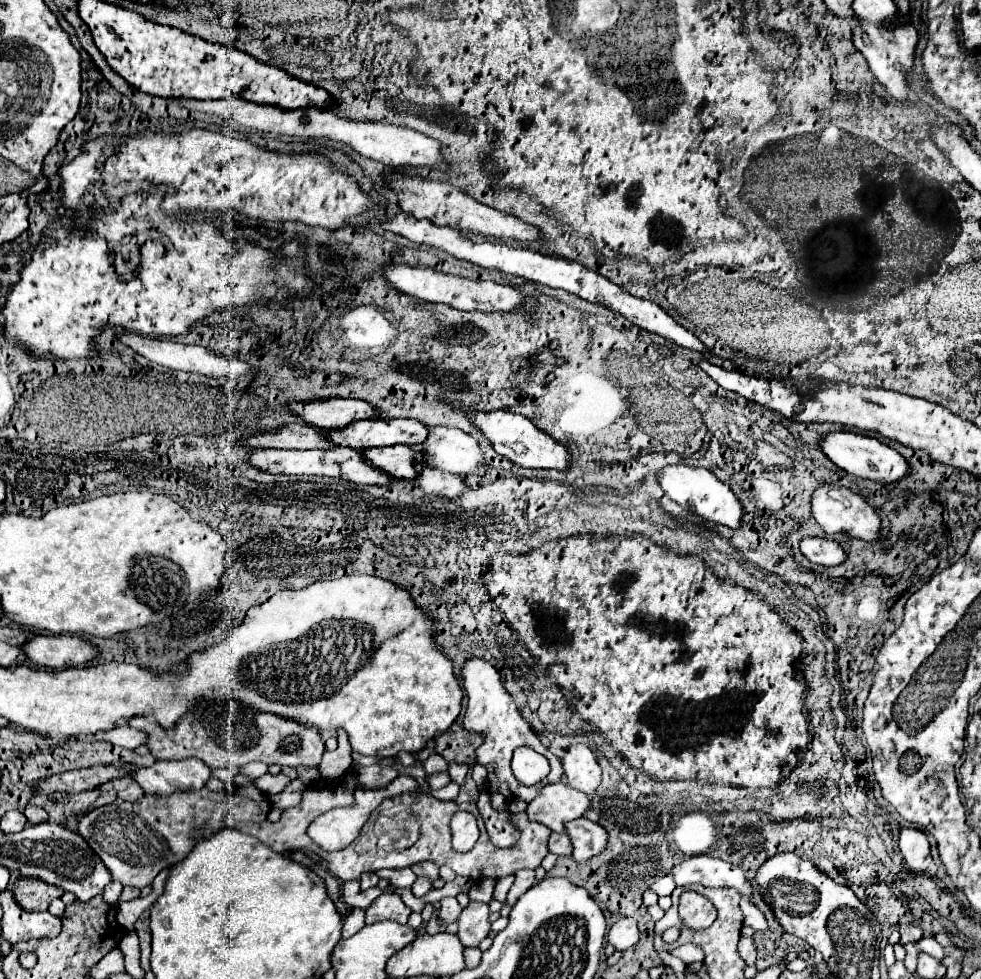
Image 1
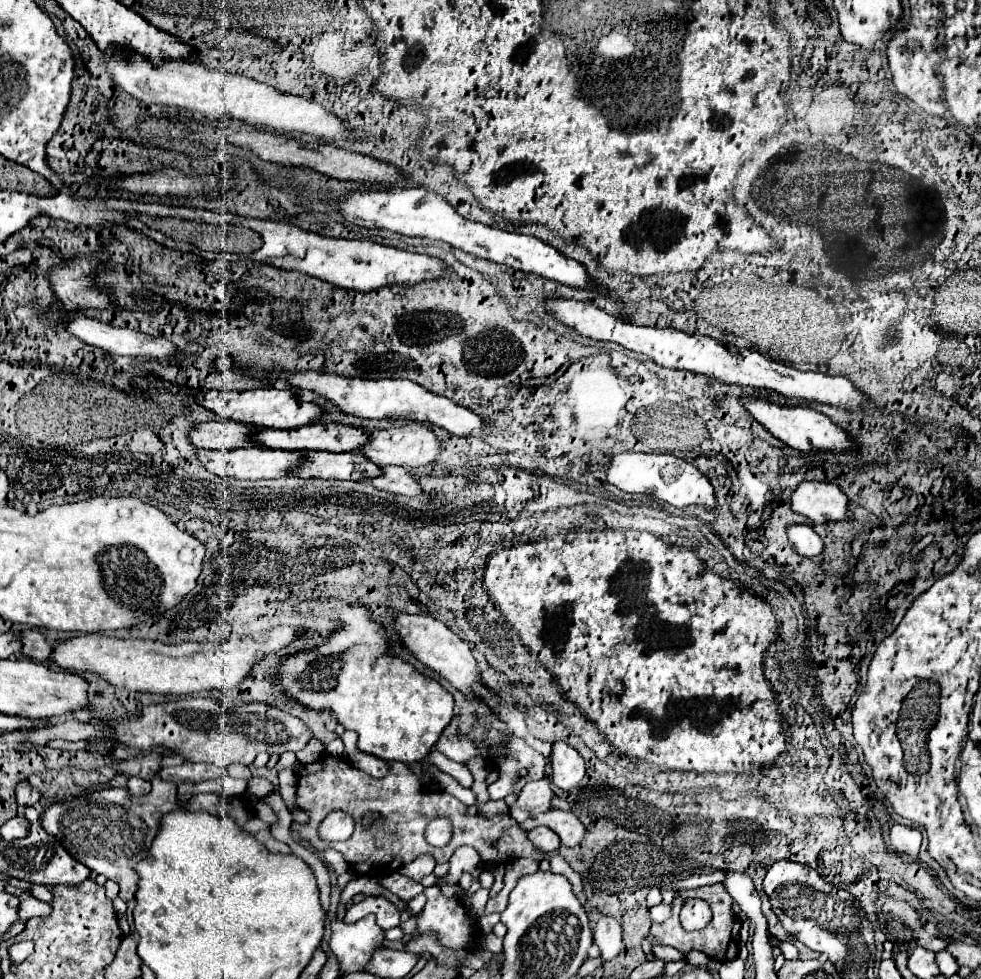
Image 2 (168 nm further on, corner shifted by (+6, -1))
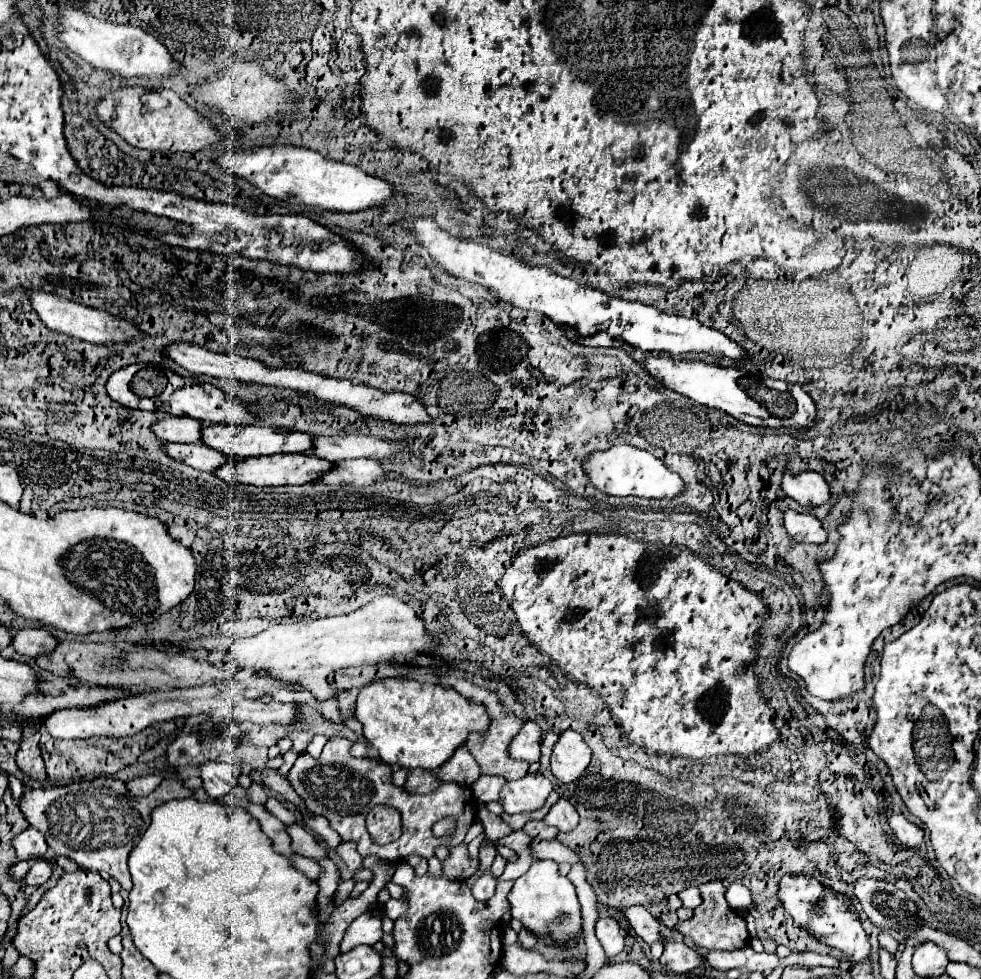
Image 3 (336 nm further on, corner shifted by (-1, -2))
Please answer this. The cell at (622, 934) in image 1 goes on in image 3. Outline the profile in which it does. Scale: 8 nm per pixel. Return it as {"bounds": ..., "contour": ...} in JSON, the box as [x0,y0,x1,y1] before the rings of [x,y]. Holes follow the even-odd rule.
{"bounds":[595,916,625,958],"contour":[[[601,916],[597,920],[595,932],[597,932],[597,940],[601,942],[607,958],[613,958],[613,956],[617,956],[623,950],[623,938],[625,938],[625,934],[623,934],[623,930],[617,924],[615,918]]]}

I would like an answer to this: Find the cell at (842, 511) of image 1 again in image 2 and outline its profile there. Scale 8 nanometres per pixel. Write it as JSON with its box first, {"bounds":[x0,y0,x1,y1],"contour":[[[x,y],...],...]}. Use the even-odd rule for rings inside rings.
{"bounds":[790,481,848,523],"contour":[[[802,481],[790,495],[794,513],[802,513],[812,523],[842,521],[848,513],[848,499],[834,483]]]}

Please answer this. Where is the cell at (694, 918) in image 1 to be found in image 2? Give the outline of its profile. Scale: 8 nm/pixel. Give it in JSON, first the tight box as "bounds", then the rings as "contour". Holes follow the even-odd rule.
{"bounds":[680,899,712,931],"contour":[[[690,899],[690,901],[686,901],[686,905],[682,907],[682,913],[680,913],[680,921],[682,921],[682,927],[686,931],[704,929],[711,919],[712,911],[708,907],[708,903],[702,901],[702,899]]]}

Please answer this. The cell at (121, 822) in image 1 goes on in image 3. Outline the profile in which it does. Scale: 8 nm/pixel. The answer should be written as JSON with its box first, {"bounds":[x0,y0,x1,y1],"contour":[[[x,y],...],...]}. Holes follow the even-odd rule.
{"bounds":[21,778,191,902],"contour":[[[95,778],[95,780],[83,780],[69,786],[55,786],[55,788],[25,788],[21,810],[31,826],[35,826],[41,834],[45,834],[49,846],[53,848],[55,856],[67,856],[73,858],[81,868],[101,872],[105,870],[121,884],[121,896],[127,902],[129,892],[133,888],[127,858],[129,852],[135,848],[135,844],[141,840],[145,830],[151,824],[151,812],[169,802],[169,800],[181,800],[187,798],[191,790],[187,790],[183,784],[163,780],[159,788],[145,798],[133,800],[133,794],[125,786],[123,780],[115,778]],[[53,806],[53,840],[51,838],[51,820],[49,820],[49,808]]]}

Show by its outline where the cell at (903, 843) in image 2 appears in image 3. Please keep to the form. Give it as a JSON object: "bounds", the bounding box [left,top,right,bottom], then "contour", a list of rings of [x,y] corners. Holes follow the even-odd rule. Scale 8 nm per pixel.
{"bounds":[889,814,923,848],"contour":[[[893,814],[889,818],[889,826],[895,832],[897,840],[905,846],[905,848],[919,848],[923,844],[923,830],[919,826],[915,826],[913,822],[909,822],[903,814]]]}

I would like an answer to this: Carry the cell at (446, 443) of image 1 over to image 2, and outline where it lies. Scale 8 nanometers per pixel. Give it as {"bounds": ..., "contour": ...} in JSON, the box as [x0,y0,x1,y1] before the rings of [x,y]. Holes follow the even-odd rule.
{"bounds":[356,423,442,469],"contour":[[[410,423],[404,427],[390,427],[386,431],[378,431],[378,429],[372,431],[370,443],[366,443],[366,447],[358,447],[356,453],[366,455],[376,465],[400,465],[406,469],[424,469],[430,463],[434,463],[440,451],[442,451],[442,443],[434,435],[434,431],[426,429],[424,425]]]}

